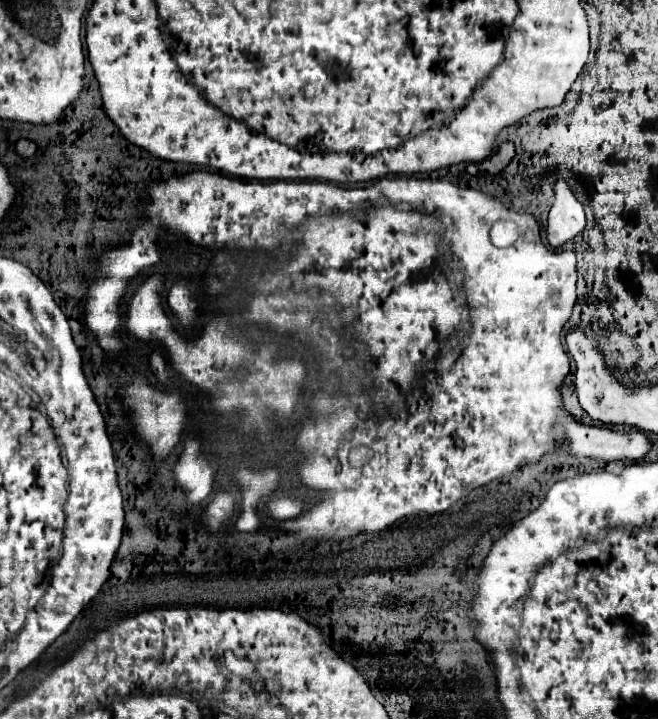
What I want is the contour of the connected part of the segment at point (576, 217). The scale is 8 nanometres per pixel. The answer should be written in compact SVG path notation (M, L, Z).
M556 182L554 186L554 204L548 214L546 234L552 248L562 248L566 242L572 242L586 228L582 204L574 198L566 182Z

